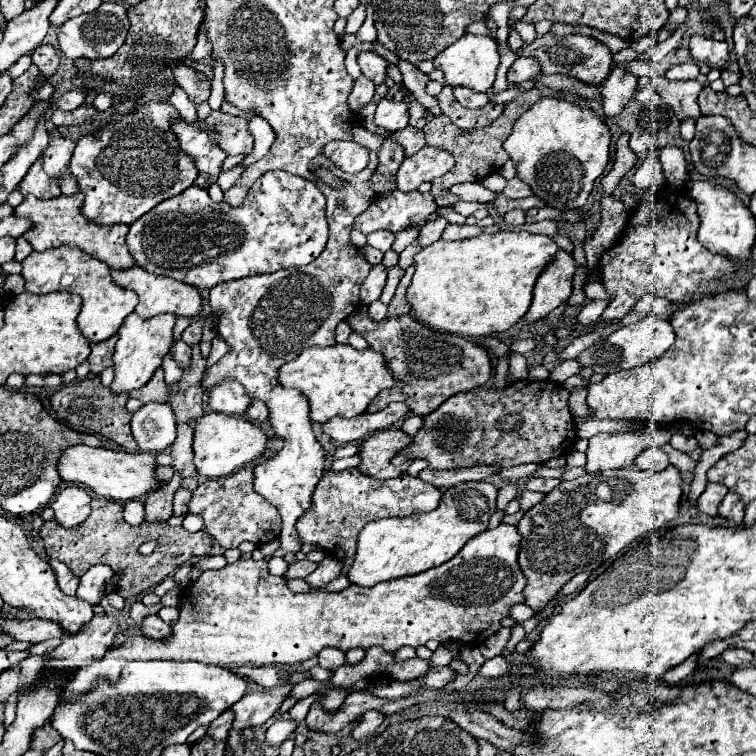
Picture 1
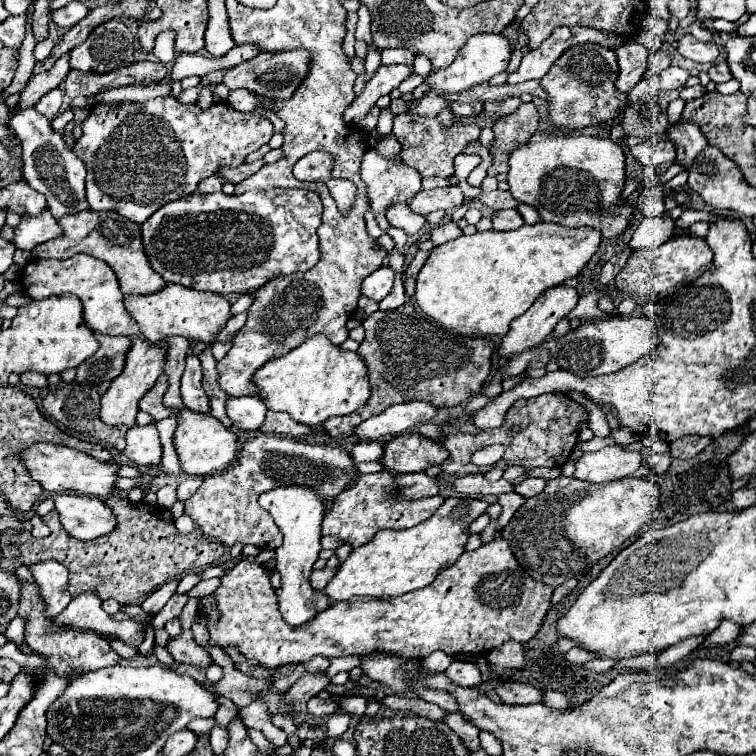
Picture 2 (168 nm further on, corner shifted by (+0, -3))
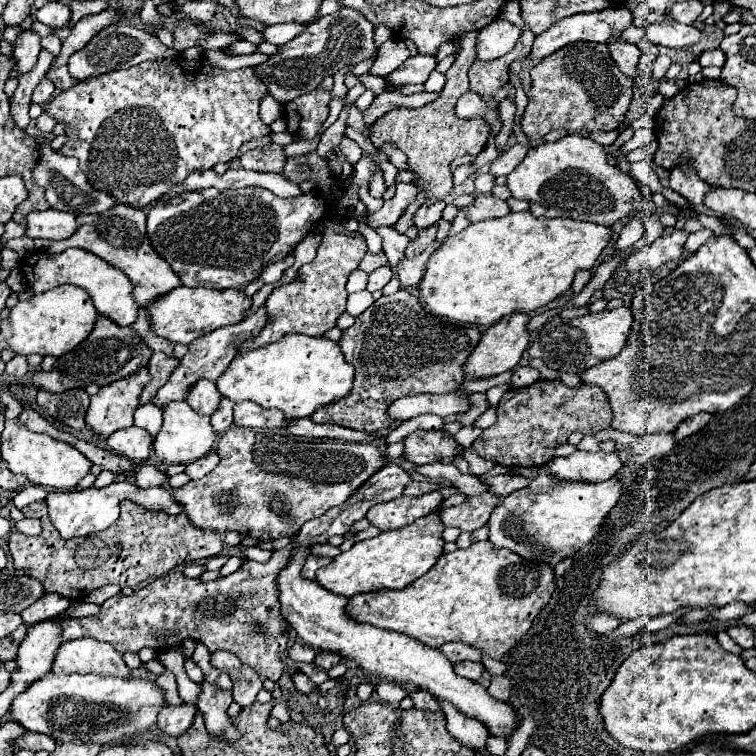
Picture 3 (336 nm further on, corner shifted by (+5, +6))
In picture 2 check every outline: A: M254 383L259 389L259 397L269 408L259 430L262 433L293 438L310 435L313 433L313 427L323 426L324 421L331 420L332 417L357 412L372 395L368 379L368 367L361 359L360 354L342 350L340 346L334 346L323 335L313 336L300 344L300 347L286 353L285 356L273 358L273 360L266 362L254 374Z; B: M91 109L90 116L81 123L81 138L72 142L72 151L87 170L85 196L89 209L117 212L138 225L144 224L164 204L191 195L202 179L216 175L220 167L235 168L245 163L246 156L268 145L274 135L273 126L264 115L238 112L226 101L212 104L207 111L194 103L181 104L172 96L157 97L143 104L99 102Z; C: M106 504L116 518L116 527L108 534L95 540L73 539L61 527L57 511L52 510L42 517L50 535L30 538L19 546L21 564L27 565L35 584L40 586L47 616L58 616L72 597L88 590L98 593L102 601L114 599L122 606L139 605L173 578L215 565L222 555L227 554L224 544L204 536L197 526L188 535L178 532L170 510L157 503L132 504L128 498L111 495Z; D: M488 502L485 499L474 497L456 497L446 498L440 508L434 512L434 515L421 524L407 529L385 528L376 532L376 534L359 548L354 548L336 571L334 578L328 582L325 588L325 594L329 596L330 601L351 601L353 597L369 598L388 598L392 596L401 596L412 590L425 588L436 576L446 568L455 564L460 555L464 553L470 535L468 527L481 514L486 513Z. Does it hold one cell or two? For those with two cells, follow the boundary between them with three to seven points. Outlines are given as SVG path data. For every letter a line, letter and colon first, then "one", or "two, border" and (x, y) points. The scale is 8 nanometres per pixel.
A: two, border (269, 409), (285, 411), (294, 419), (311, 428)
B: one
C: two, border (27, 565), (46, 559), (59, 561), (67, 569), (67, 589), (73, 596)
D: one

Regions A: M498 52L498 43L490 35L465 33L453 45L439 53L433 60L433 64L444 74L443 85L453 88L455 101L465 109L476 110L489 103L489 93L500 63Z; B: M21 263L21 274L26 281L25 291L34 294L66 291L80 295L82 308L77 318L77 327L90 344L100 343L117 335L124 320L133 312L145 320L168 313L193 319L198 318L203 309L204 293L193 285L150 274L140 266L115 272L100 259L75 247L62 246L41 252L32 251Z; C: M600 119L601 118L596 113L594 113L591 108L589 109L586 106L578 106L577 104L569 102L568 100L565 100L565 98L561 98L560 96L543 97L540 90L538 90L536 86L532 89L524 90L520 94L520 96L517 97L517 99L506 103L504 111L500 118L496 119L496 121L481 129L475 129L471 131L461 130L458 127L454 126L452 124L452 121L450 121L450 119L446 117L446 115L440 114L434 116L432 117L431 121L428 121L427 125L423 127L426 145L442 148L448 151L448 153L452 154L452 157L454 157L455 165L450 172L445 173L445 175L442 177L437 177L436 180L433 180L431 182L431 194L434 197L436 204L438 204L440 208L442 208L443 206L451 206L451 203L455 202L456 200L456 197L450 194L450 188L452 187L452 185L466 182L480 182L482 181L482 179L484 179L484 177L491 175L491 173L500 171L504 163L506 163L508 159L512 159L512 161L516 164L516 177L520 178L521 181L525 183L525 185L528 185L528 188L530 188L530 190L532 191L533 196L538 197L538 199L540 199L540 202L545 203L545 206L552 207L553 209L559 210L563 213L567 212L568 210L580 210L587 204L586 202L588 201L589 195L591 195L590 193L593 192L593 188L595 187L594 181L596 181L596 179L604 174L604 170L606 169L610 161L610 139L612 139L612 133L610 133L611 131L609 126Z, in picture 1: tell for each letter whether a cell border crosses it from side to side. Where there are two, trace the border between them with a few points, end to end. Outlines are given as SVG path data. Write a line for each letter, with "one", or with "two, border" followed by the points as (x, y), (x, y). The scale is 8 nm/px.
A: two, border (453, 88), (459, 85), (461, 87), (468, 87), (473, 91), (488, 93)
B: two, border (111, 270), (111, 278), (122, 288), (130, 289), (138, 298), (134, 307), (135, 311)
C: two, border (542, 97), (515, 121), (508, 133), (502, 147), (510, 158)

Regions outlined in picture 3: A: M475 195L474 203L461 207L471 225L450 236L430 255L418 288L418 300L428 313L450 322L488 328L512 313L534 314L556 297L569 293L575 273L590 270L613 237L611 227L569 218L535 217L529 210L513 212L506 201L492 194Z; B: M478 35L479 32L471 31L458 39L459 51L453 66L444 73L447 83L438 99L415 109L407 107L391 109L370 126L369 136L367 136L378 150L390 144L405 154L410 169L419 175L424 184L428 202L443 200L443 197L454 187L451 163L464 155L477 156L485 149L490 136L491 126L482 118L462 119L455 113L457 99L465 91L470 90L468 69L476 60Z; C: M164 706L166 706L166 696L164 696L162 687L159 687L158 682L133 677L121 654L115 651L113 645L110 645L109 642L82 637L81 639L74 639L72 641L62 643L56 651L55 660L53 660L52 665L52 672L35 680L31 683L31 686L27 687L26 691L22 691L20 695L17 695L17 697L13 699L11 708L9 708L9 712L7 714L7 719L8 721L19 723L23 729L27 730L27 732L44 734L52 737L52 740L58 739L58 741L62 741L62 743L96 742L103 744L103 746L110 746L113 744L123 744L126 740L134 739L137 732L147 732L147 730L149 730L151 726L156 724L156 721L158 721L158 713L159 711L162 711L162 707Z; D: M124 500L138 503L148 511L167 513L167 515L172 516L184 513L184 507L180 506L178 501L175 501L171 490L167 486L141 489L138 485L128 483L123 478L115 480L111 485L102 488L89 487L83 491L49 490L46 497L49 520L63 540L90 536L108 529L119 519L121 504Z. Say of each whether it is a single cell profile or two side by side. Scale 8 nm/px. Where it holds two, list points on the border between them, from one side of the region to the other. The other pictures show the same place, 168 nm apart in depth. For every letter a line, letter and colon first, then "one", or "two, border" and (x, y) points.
A: two, border (511, 211), (503, 216), (486, 218), (471, 223)
B: one
C: two, border (51, 672), (56, 674), (94, 673), (121, 677), (132, 676)
D: one

